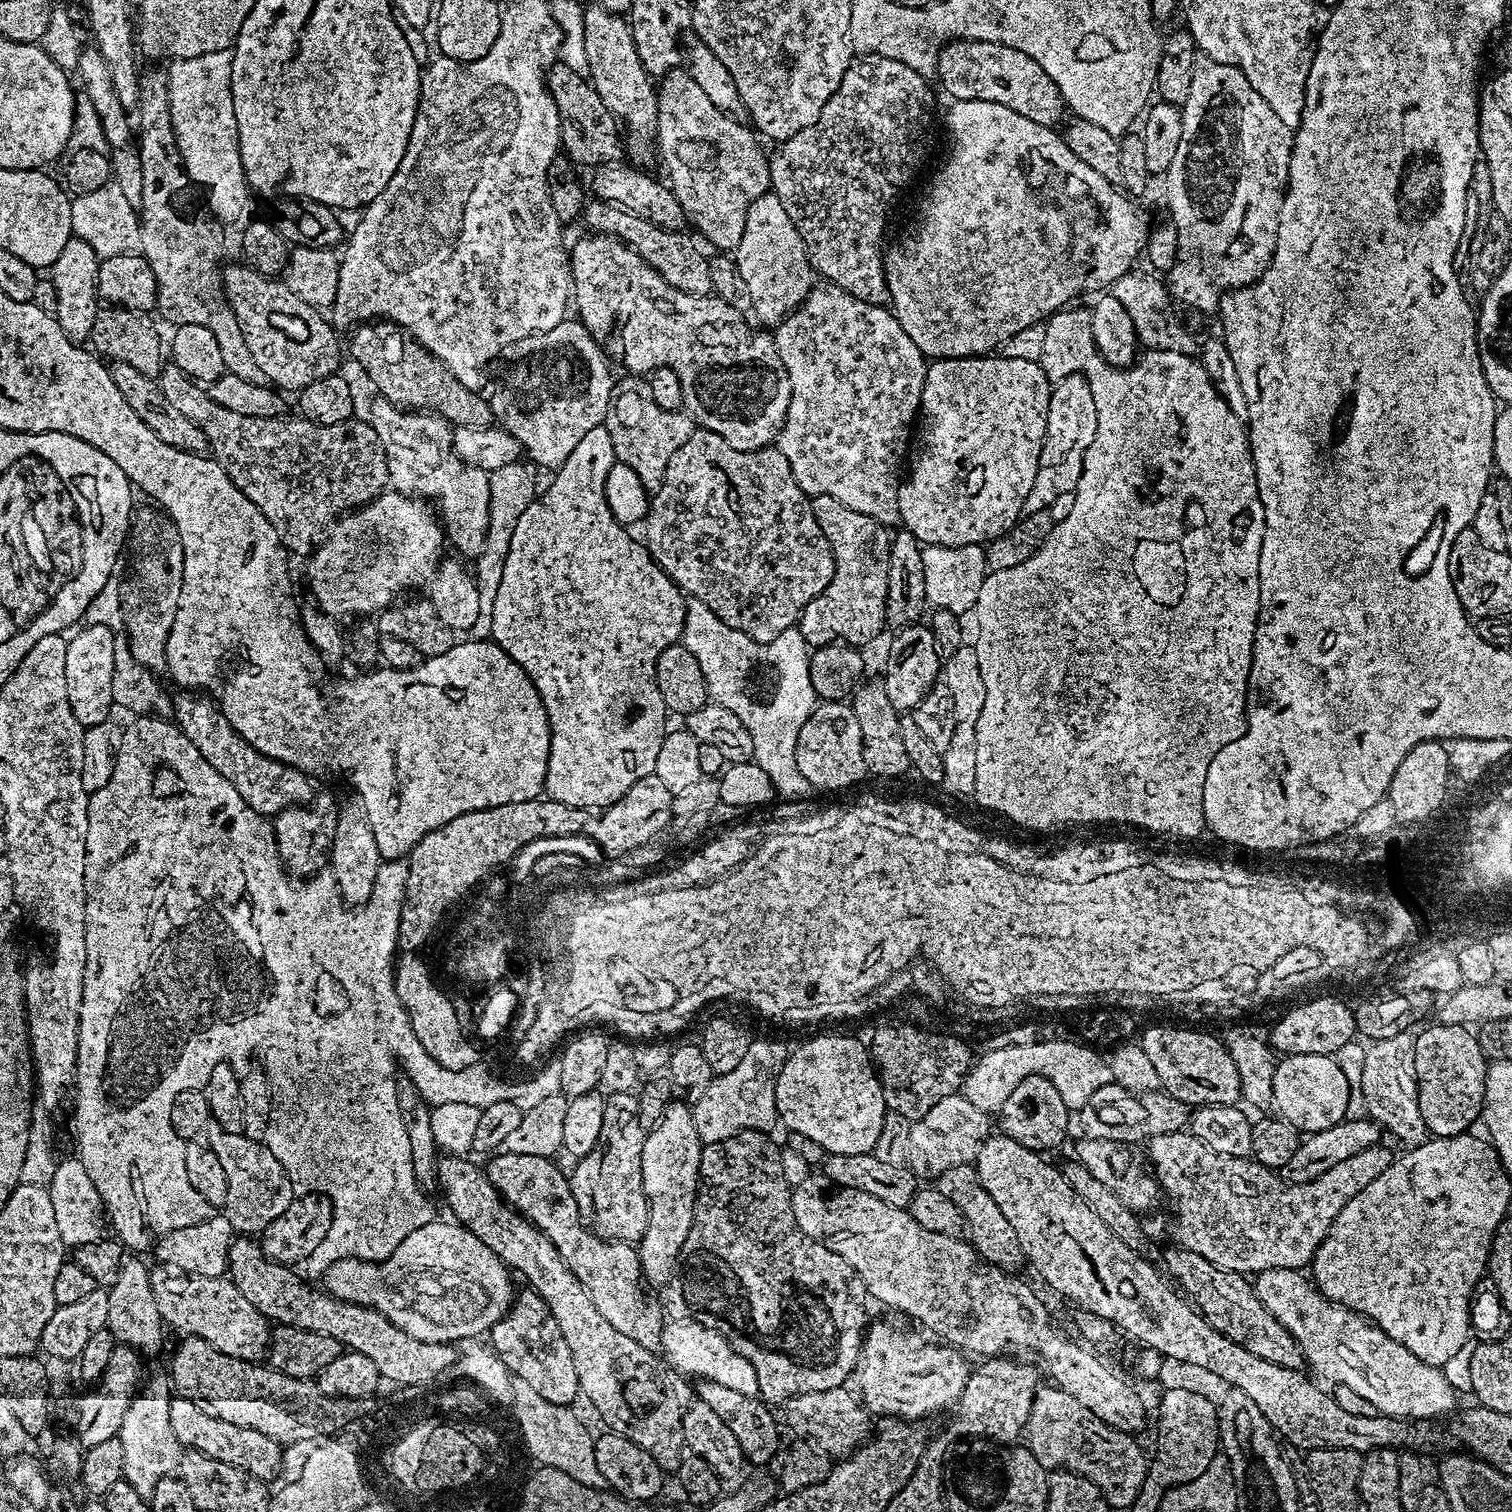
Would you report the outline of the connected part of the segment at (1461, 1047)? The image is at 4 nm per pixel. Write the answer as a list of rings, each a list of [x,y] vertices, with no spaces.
[[[1432,1022],[1416,1037],[1414,1070],[1418,1086],[1418,1106],[1429,1133],[1437,1136],[1462,1136],[1472,1123],[1481,1119],[1486,1094],[1486,1074],[1490,1063],[1477,1033],[1462,1024]]]

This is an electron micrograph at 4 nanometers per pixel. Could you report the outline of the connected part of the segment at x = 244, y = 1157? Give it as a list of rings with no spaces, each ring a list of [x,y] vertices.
[[[216,1130],[212,1136],[212,1152],[216,1155],[217,1162],[220,1163],[217,1165],[219,1171],[224,1173],[224,1181],[226,1182],[226,1198],[224,1199],[222,1215],[225,1216],[223,1219],[226,1221],[227,1227],[233,1233],[235,1233],[234,1231],[253,1232],[253,1234],[263,1232],[264,1227],[274,1218],[278,1218],[278,1214],[282,1214],[290,1203],[290,1195],[288,1196],[287,1192],[290,1181],[284,1175],[283,1166],[277,1162],[274,1154],[269,1152],[263,1143],[257,1142],[255,1144],[254,1141],[247,1140],[240,1132]]]

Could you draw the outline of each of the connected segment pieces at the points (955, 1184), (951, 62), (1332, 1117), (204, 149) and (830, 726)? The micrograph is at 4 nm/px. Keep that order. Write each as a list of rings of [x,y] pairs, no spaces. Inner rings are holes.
[[[959,1164],[950,1166],[950,1170],[942,1170],[942,1174],[936,1177],[934,1186],[942,1190],[942,1194],[946,1194],[946,1198],[950,1198],[950,1202],[954,1202],[954,1206],[962,1210],[967,1239],[976,1249],[979,1259],[1011,1273],[1017,1271],[1019,1264],[1025,1263],[1024,1251],[1018,1242],[1018,1234],[1014,1234],[1014,1226],[1010,1226],[1010,1218],[1006,1218],[1006,1214],[998,1210],[998,1202],[990,1198],[972,1164]]]
[[[957,38],[938,53],[940,80],[956,100],[993,100],[1039,124],[1056,122],[1066,112],[1066,101],[1053,73],[1039,60],[997,40]]]
[[[1294,1054],[1284,1056],[1277,1063],[1275,1074],[1275,1107],[1283,1119],[1289,1120],[1301,1133],[1321,1132],[1340,1123],[1346,1117],[1346,1106],[1352,1085],[1332,1056],[1322,1054]]]
[[[228,50],[206,52],[200,55],[176,58],[169,68],[169,106],[176,131],[176,142],[191,181],[204,184],[208,191],[210,210],[219,221],[253,219],[254,193],[248,187],[240,157],[238,118],[234,116],[232,97],[232,53]]]
[[[828,698],[817,703],[802,730],[798,730],[796,765],[813,789],[825,788],[828,792],[848,788],[866,776],[868,764],[864,761],[862,726],[858,726],[851,703],[844,701],[843,704],[840,698]]]

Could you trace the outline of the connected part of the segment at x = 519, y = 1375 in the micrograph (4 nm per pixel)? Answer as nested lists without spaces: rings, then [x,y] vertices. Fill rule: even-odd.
[[[524,1290],[521,1296],[519,1293],[513,1299],[507,1314],[492,1327],[490,1348],[523,1387],[546,1403],[568,1406],[573,1403],[572,1395],[580,1392],[570,1346],[566,1346],[562,1330],[558,1330],[558,1322],[554,1322],[554,1314],[550,1314],[546,1302],[542,1302],[537,1292]]]

